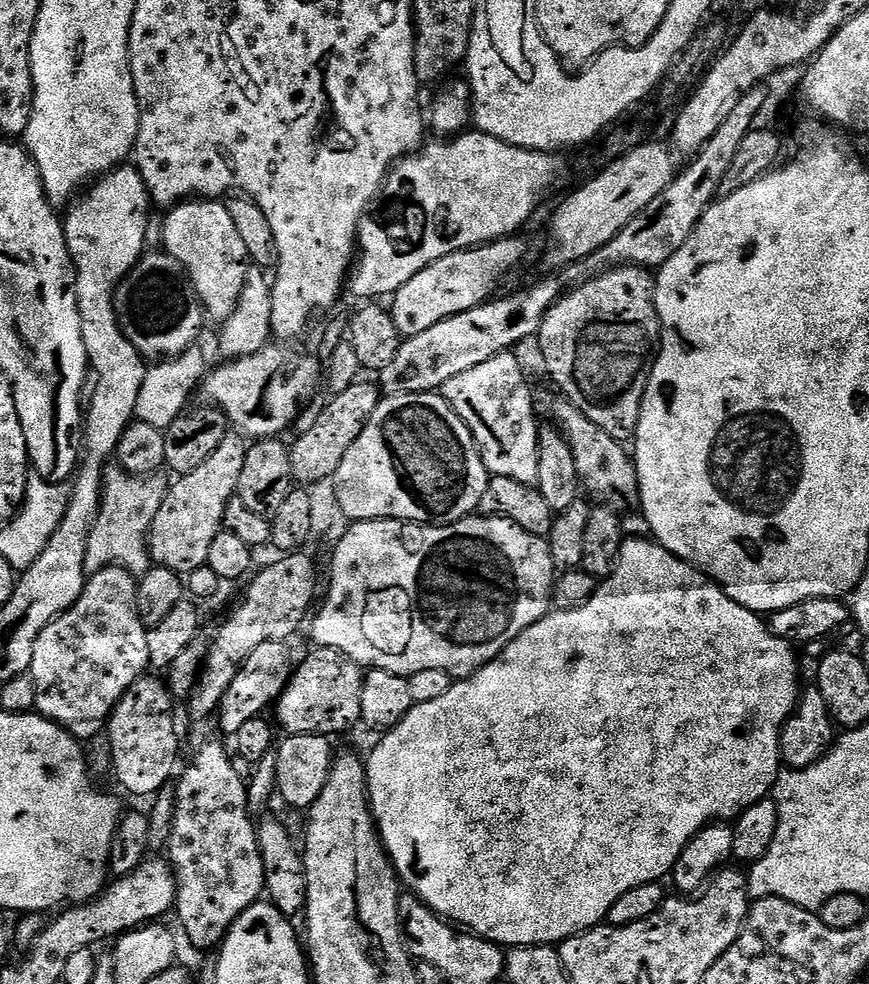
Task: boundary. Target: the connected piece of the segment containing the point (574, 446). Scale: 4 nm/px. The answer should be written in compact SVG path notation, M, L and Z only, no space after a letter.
M556 394L556 397L549 402L548 408L552 411L555 427L559 428L561 434L566 438L566 442L570 446L570 454L574 454L574 470L578 470L578 478L581 485L585 489L589 488L594 495L597 496L601 505L617 510L625 510L624 508L635 509L640 503L640 487L638 486L638 474L636 473L635 459L630 455L623 443L614 438L610 438L610 434L606 434L606 430L601 430L599 426L594 426L594 422L590 422L590 418L586 418L586 414L582 414L582 410L578 410L578 406L571 404L562 394Z

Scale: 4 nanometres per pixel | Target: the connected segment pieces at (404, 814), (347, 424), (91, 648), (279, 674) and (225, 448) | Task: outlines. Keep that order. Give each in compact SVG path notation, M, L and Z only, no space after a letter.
M625 539L620 546L620 555L617 559L612 575L599 581L596 593L591 596L586 603L577 608L561 608L549 611L547 616L543 616L534 626L527 628L510 646L506 646L496 657L483 664L473 676L466 680L456 680L442 698L437 698L435 702L422 702L413 704L412 709L402 718L402 722L395 728L389 728L383 733L380 745L366 756L366 767L368 770L368 803L372 805L372 816L376 819L376 831L380 834L380 840L384 843L388 857L391 858L393 866L396 868L396 875L400 877L401 885L411 895L416 896L432 912L437 912L439 916L467 930L474 936L480 936L483 940L488 940L492 944L499 944L505 949L525 948L526 946L542 946L550 944L559 946L572 936L578 936L582 932L589 932L590 929L603 925L608 919L610 906L622 898L622 894L634 890L634 886L646 886L663 881L672 871L672 867L678 862L678 854L686 850L686 846L691 840L708 827L709 824L717 822L732 822L740 816L750 806L754 806L759 800L765 799L771 793L776 784L776 779L780 777L782 771L782 761L780 759L780 731L784 729L784 724L788 717L796 708L796 702L800 698L802 683L800 684L800 664L796 661L797 649L791 644L787 644L778 634L774 634L768 629L768 621L763 615L751 612L746 606L734 602L734 598L727 596L716 581L709 576L699 572L693 564L687 564L685 560L679 560L673 552L666 550L655 539L632 540Z
M365 378L357 379L355 384L346 386L342 394L332 396L329 404L316 416L316 421L290 444L290 466L292 479L297 485L312 486L323 480L331 481L336 475L338 466L342 466L342 458L346 458L346 450L358 442L358 434L366 426L366 422L380 405L382 389L379 383L372 384Z
M119 566L93 572L84 581L84 589L74 602L61 614L51 620L38 634L32 651L30 675L36 691L35 711L65 728L71 736L87 742L91 736L105 731L113 710L118 706L136 680L143 677L150 668L150 649L146 643L148 628L142 622L136 605L137 577L131 576Z
M267 640L262 642L262 646L254 646L254 650L238 670L234 682L230 682L230 690L226 690L220 703L218 721L220 720L222 731L235 734L245 722L250 722L250 718L264 716L264 707L268 703L269 707L280 699L294 671L294 659L292 660L292 652L288 646L282 640Z
M229 431L218 450L198 470L190 470L165 491L162 506L158 506L158 514L154 514L154 522L148 527L148 554L153 565L181 574L207 565L210 542L214 542L224 527L226 502L236 495L238 478L242 478L247 449L245 437L239 431Z

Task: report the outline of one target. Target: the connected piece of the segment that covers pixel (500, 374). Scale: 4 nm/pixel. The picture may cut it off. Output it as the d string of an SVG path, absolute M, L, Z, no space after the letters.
M512 350L499 352L494 358L457 374L444 384L442 395L458 418L466 422L488 473L535 485L540 428L532 405L532 388L516 354Z

